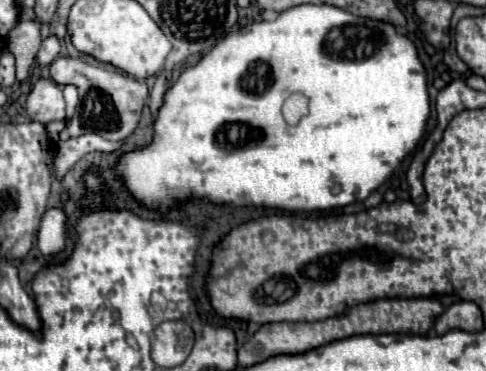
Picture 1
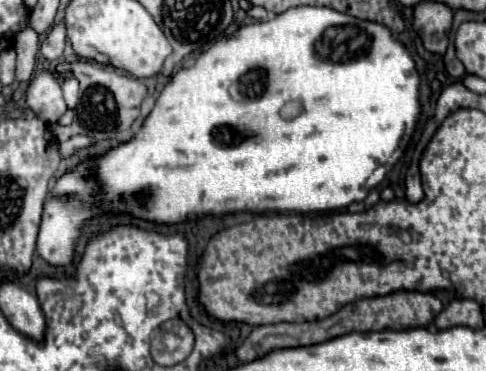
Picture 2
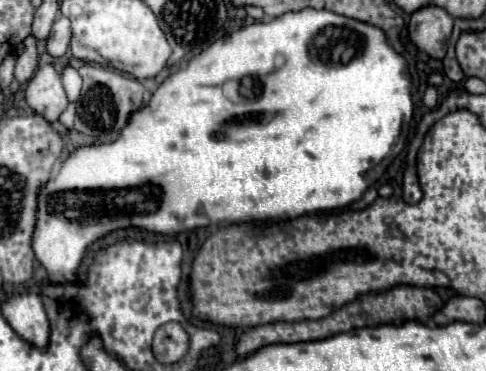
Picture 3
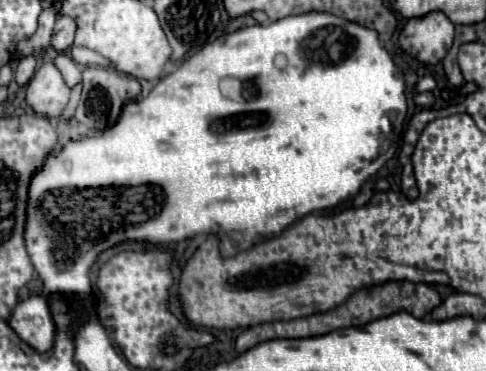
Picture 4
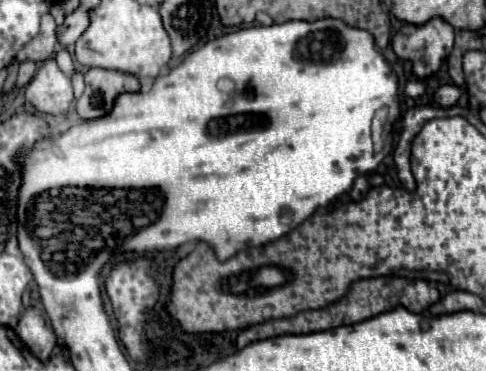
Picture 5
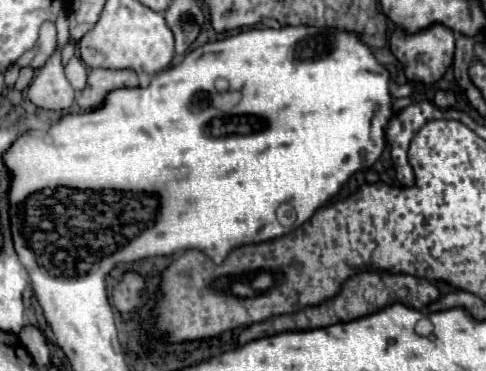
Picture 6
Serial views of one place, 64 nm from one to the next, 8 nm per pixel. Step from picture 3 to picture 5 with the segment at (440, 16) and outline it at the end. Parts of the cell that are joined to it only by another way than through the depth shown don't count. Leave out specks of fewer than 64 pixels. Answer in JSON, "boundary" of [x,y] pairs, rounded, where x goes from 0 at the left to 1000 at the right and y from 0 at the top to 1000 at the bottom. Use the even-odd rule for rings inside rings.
{"boundary":[[[889,49],[877,65],[831,65],[807,102],[811,140],[848,167],[848,194],[864,210],[893,199],[922,156],[934,119],[934,75],[909,54]]]}

